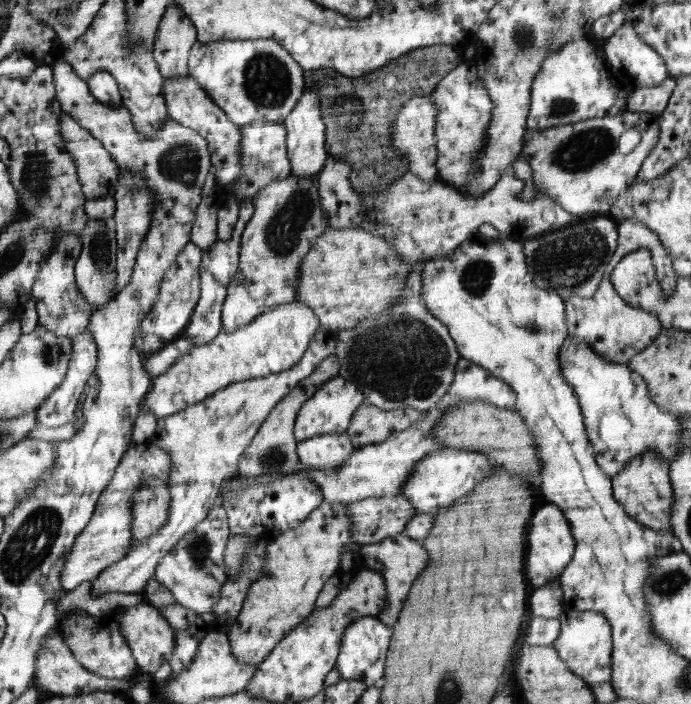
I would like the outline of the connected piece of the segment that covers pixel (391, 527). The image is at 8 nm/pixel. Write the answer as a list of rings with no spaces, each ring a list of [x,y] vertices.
[[[398,493],[348,503],[348,514],[355,523],[352,540],[362,546],[363,543],[376,544],[404,532],[418,511],[404,494]]]

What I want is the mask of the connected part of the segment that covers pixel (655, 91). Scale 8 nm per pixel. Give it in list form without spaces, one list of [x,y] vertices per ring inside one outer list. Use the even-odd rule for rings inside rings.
[[[669,76],[658,87],[635,88],[634,93],[627,101],[626,109],[628,111],[650,112],[650,114],[658,114],[659,117],[670,101],[675,84],[675,78]]]

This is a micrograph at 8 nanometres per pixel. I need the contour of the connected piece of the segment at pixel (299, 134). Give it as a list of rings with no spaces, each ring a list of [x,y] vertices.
[[[305,88],[299,105],[295,107],[294,112],[286,118],[284,123],[287,129],[287,154],[291,158],[291,174],[294,174],[296,178],[304,178],[304,180],[317,178],[327,162],[327,126],[323,118],[319,95],[314,88]]]

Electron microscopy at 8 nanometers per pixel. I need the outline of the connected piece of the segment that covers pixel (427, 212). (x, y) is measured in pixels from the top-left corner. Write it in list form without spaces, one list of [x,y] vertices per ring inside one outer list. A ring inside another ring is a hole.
[[[410,170],[394,182],[394,186],[382,196],[378,196],[376,210],[364,218],[364,226],[376,235],[382,235],[400,252],[400,258],[410,266],[419,267],[420,260],[443,257],[467,240],[470,234],[476,234],[480,224],[488,222],[505,236],[518,241],[553,232],[575,219],[568,210],[554,202],[544,194],[538,186],[534,186],[536,198],[521,200],[518,196],[526,184],[511,173],[500,177],[494,189],[488,190],[484,196],[464,196],[459,189],[441,181],[426,182]]]

